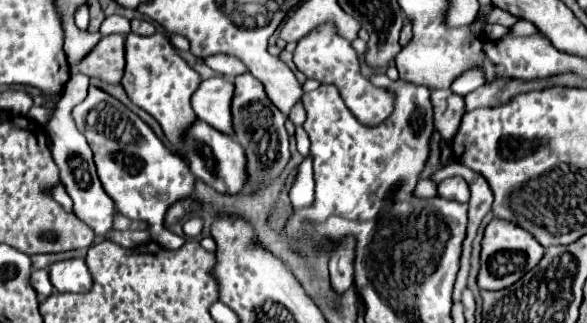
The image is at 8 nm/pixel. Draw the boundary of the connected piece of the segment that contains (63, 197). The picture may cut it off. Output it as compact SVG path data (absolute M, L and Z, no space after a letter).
M58 184L54 190L52 190L52 196L64 206L64 210L68 212L68 214L74 214L74 208L72 208L72 200L70 200L70 196L66 194L66 190L64 190L64 186L62 184Z

